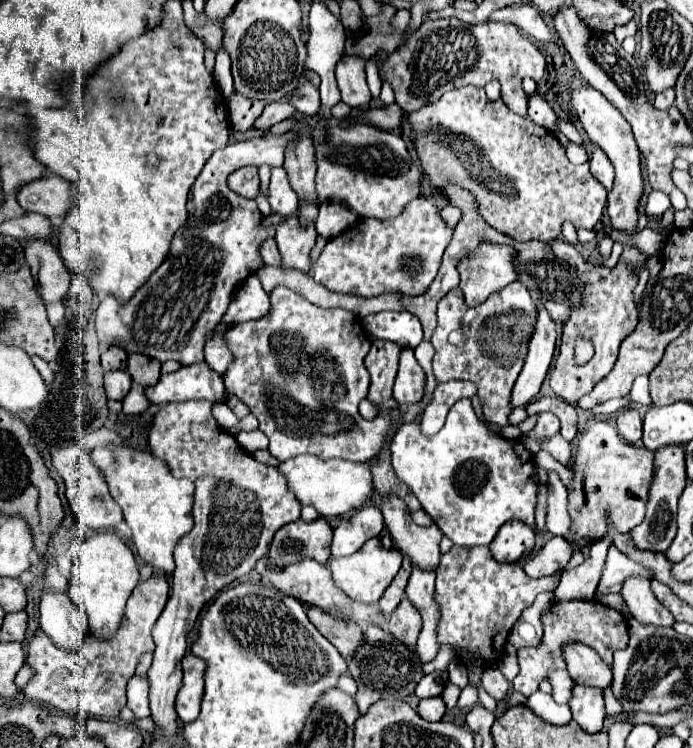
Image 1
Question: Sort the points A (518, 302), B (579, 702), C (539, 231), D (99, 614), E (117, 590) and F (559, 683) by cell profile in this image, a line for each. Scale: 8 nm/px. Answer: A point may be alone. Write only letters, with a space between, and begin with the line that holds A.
A
B
C
D E
F

